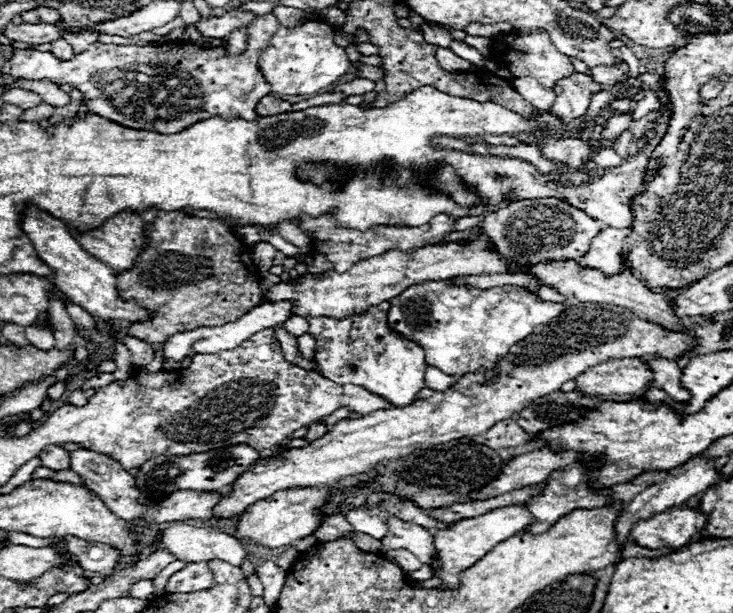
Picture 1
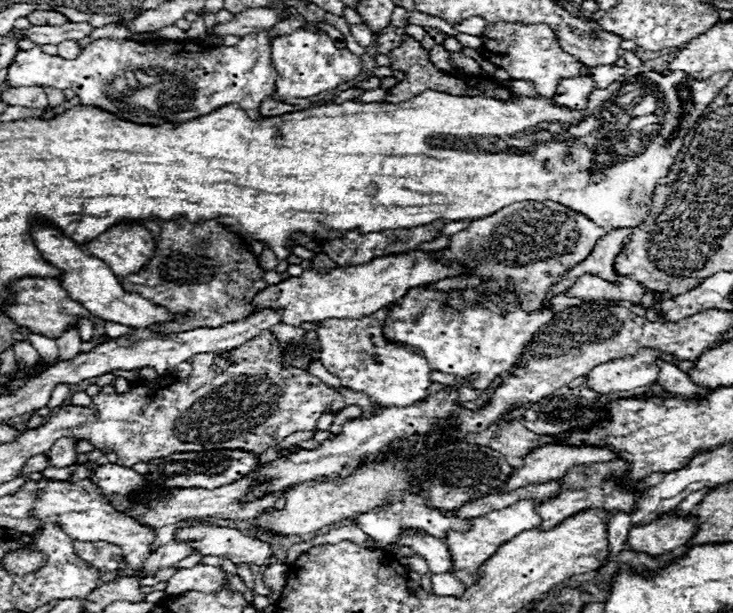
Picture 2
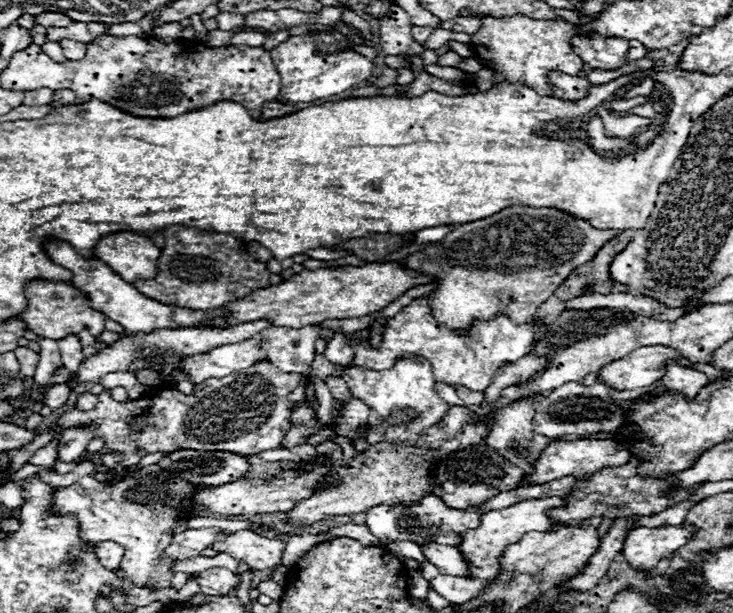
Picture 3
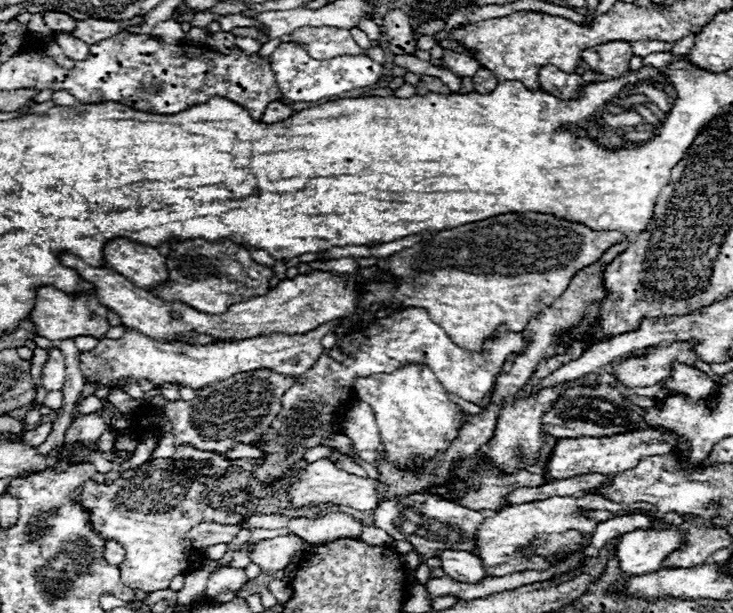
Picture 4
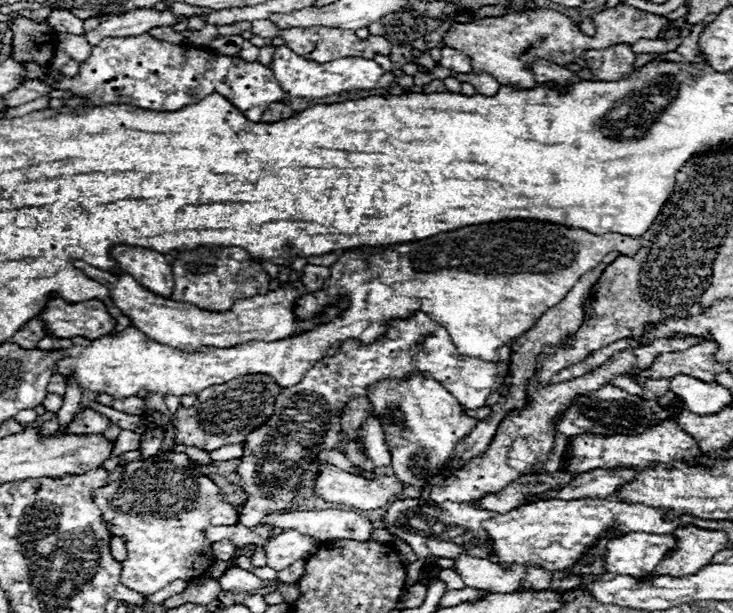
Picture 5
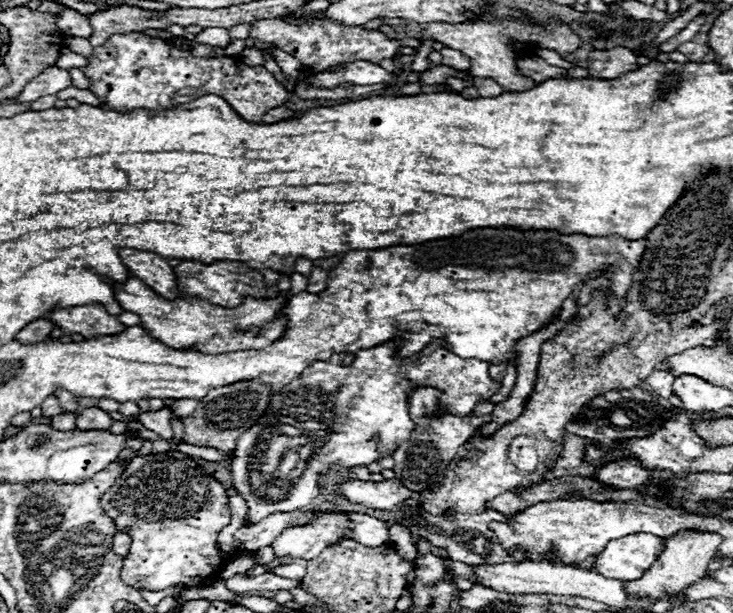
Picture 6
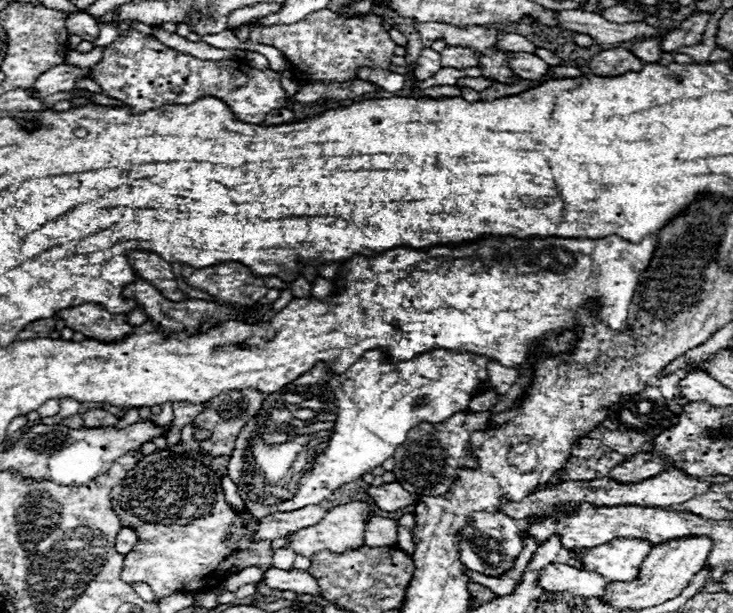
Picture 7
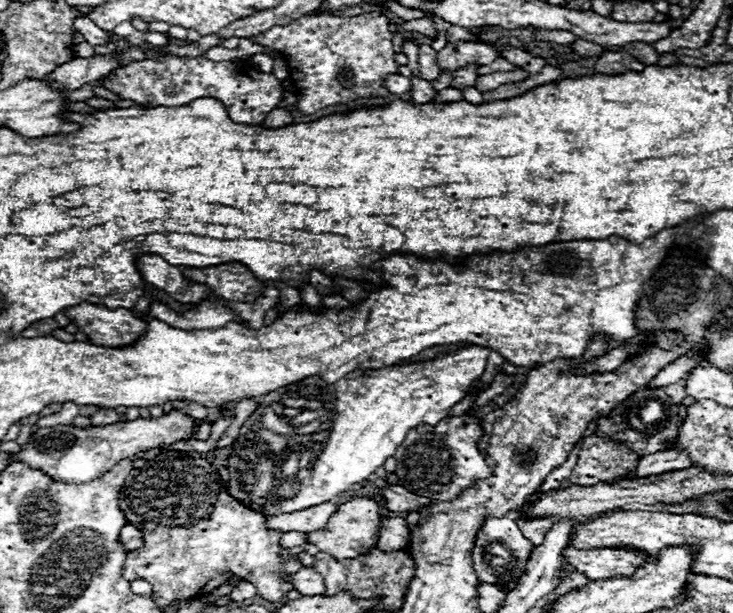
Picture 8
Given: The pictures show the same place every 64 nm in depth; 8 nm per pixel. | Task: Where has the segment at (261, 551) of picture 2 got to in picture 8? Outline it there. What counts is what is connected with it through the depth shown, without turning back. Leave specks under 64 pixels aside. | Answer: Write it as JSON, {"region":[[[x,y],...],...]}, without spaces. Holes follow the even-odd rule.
{"region":[[[356,498],[346,504],[338,506],[338,512],[328,518],[328,524],[324,530],[314,530],[308,532],[306,544],[314,544],[320,552],[332,554],[334,558],[354,558],[358,554],[364,554],[366,550],[374,548],[376,544],[376,532],[380,524],[380,504],[370,500],[370,498]]]}

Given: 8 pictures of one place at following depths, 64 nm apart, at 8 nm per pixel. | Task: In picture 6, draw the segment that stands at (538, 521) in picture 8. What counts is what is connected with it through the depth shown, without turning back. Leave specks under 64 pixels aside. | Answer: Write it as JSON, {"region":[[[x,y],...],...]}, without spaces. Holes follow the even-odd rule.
{"region":[[[451,559],[447,560],[447,566],[451,570],[453,570],[456,575],[461,576],[464,579],[467,579],[474,584],[475,583],[479,584],[477,581],[476,575],[474,574],[474,572],[472,572],[472,569],[470,568],[470,566],[461,562],[453,561]]]}

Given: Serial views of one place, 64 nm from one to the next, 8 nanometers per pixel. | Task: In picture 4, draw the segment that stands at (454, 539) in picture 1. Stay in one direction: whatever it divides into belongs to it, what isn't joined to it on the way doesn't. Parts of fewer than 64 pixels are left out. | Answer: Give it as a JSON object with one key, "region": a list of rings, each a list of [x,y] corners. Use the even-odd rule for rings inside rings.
{"region":[[[586,494],[580,498],[562,498],[562,496],[552,496],[546,500],[534,500],[534,502],[524,502],[524,504],[514,504],[508,506],[500,512],[494,512],[492,516],[484,518],[484,522],[476,528],[476,548],[474,548],[474,556],[478,556],[482,560],[482,564],[486,564],[486,574],[488,576],[506,576],[512,572],[520,572],[520,570],[548,570],[550,562],[542,560],[542,558],[520,558],[514,554],[514,550],[518,546],[526,546],[534,534],[560,534],[566,530],[578,530],[584,536],[592,536],[594,528],[596,528],[596,520],[590,520],[586,516],[582,516],[578,510],[612,510],[618,512],[622,510],[620,506],[616,506],[616,502],[608,502],[606,498],[594,496],[594,494]]]}

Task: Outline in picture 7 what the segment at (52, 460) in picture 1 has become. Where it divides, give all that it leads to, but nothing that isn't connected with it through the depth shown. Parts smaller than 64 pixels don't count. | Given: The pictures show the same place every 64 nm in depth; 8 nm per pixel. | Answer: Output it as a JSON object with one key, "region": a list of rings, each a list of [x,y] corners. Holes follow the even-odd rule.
{"region":[[[88,410],[82,414],[84,428],[106,428],[106,426],[114,426],[116,422],[118,418],[106,410]]]}

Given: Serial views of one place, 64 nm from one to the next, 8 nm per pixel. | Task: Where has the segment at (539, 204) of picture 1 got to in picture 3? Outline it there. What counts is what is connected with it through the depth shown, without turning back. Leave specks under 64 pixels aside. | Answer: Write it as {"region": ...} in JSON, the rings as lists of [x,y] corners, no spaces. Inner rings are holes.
{"region":[[[508,206],[484,220],[456,226],[456,230],[452,230],[438,244],[404,258],[402,262],[408,268],[436,276],[436,284],[440,284],[440,288],[430,294],[430,304],[434,316],[448,328],[464,330],[470,328],[472,318],[488,320],[494,314],[508,314],[516,324],[520,324],[534,318],[534,312],[540,308],[540,304],[552,296],[552,292],[562,284],[562,280],[572,272],[572,268],[592,260],[596,250],[600,250],[604,242],[608,242],[608,238],[614,238],[616,234],[616,230],[598,230],[586,220],[562,210]]]}

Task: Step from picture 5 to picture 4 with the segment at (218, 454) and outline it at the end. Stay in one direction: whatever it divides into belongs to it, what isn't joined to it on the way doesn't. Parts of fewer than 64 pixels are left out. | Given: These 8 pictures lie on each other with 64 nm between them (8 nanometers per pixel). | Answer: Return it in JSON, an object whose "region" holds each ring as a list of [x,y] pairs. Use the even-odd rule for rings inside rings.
{"region":[[[235,444],[233,449],[222,453],[222,455],[226,456],[229,460],[241,458],[262,459],[266,456],[266,453],[262,452],[257,447],[248,446],[246,444]]]}

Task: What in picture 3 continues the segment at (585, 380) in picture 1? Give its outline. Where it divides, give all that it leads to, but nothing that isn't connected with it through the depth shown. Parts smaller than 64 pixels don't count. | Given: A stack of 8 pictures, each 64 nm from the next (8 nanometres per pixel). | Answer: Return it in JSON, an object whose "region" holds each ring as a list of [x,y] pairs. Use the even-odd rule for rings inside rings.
{"region":[[[644,346],[620,362],[610,362],[598,370],[598,382],[612,390],[638,390],[658,382],[664,374],[664,362],[672,358],[682,358],[676,350],[664,346]]]}

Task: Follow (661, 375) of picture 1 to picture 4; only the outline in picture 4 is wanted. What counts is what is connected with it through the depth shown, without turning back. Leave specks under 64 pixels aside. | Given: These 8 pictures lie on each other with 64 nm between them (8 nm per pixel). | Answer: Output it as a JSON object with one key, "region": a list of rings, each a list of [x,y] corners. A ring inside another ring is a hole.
{"region":[[[672,364],[672,374],[664,380],[664,386],[674,394],[684,394],[692,400],[708,400],[710,392],[714,390],[714,380],[686,364]]]}

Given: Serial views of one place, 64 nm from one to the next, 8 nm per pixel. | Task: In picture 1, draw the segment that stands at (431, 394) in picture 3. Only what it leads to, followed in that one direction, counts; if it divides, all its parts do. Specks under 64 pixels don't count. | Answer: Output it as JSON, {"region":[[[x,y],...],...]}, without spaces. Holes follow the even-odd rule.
{"region":[[[390,302],[370,306],[366,312],[342,320],[330,316],[306,316],[308,334],[316,340],[316,364],[322,376],[336,384],[358,384],[380,394],[394,406],[408,406],[424,388],[424,350],[388,326]]]}

